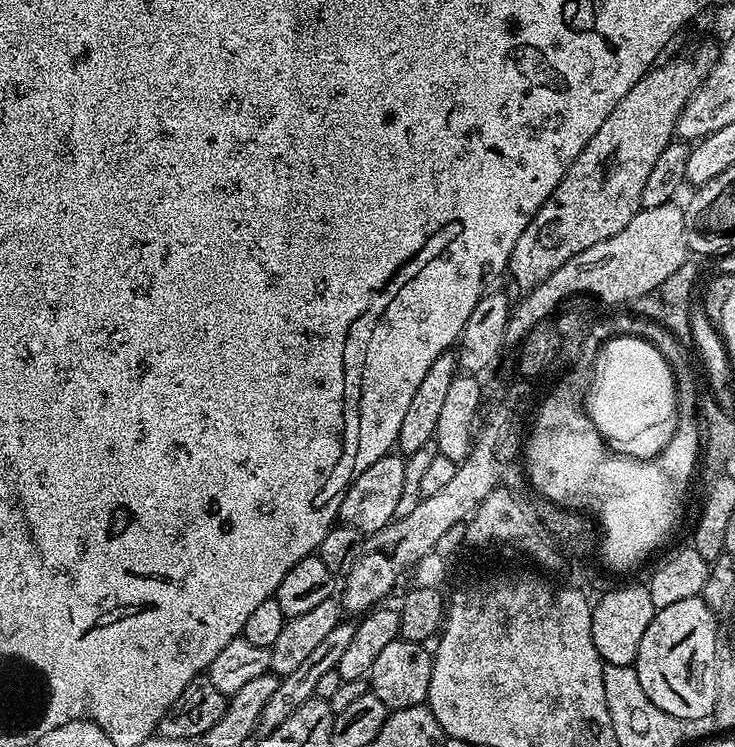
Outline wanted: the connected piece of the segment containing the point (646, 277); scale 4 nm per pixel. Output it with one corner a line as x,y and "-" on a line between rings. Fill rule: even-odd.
673,202
641,208
634,218
630,218
625,228
614,234
614,238
606,238
606,242
598,242
590,246
590,250
582,250
582,254
570,258
570,262
558,266
550,278
527,289
523,293
524,298
513,307
504,337
516,340
529,325
535,324
540,316
548,312
561,296
575,292
578,288
592,288
603,296
609,296
610,300
624,300
627,296
640,299
662,286
662,282
678,271
690,256
686,242
685,209
678,205

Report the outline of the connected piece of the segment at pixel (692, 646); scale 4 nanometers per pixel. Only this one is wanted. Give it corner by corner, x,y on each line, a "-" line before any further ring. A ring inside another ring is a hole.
703,595
682,598
671,606
658,608
638,650
634,667
646,698
666,710
674,718
685,722
709,719
716,711
716,684
714,682
714,638
717,613
706,606

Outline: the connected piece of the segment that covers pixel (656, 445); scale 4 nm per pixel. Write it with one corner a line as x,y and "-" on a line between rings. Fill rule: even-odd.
617,334
600,347
592,370
588,417
617,456
650,460
660,455
678,431
676,379
655,343
624,335

